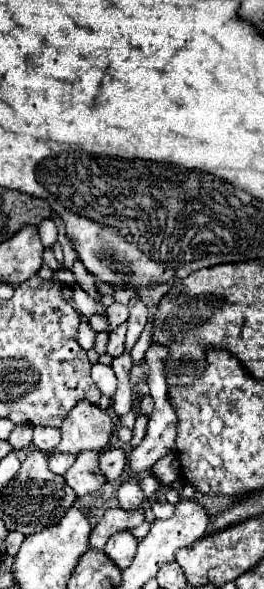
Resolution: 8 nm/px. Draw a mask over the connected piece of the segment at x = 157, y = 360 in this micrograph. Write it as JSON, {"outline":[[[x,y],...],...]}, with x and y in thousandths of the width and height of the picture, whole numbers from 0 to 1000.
{"outline":[[[580,582],[564,587],[549,599],[549,613],[564,620],[572,630],[568,638],[557,642],[557,650],[572,657],[572,674],[587,681],[587,694],[564,708],[564,725],[557,725],[557,739],[549,745],[534,749],[534,756],[519,762],[504,762],[496,776],[489,776],[489,800],[504,806],[534,806],[549,800],[564,800],[595,779],[640,772],[640,769],[663,769],[663,739],[670,739],[670,705],[663,705],[663,694],[640,688],[636,681],[636,657],[617,630],[625,610],[636,603],[633,591],[614,586]]]}

